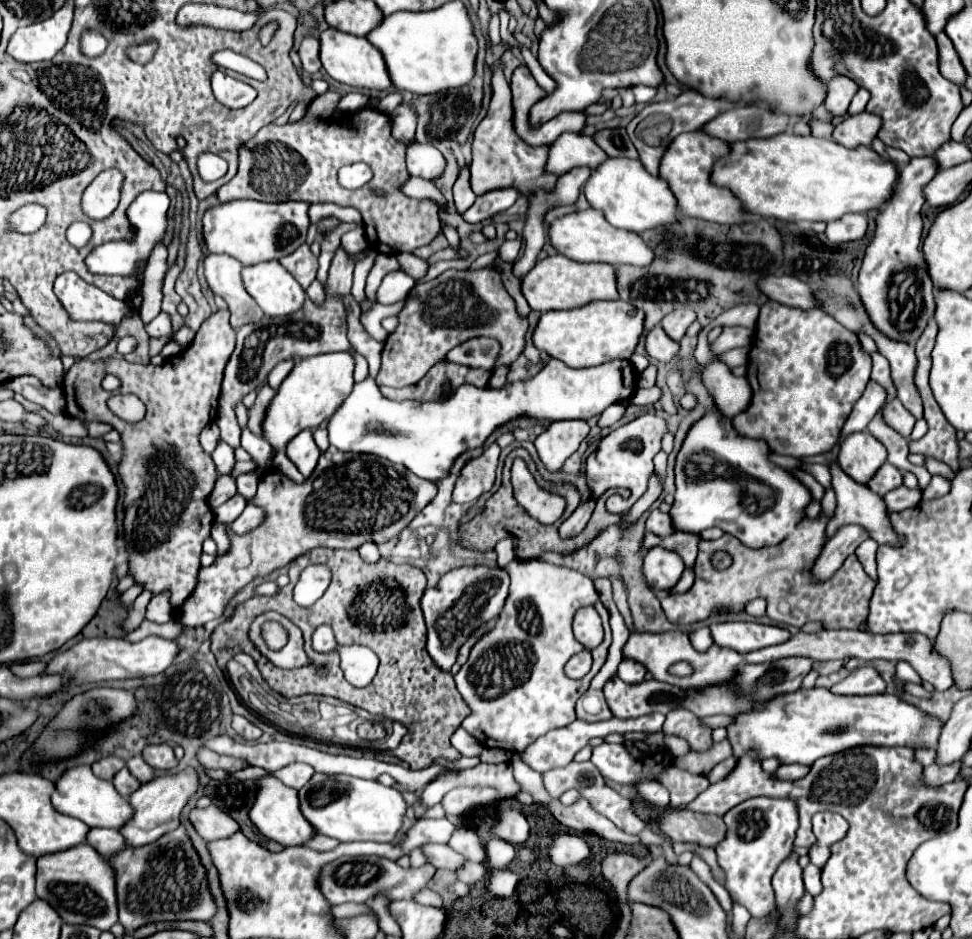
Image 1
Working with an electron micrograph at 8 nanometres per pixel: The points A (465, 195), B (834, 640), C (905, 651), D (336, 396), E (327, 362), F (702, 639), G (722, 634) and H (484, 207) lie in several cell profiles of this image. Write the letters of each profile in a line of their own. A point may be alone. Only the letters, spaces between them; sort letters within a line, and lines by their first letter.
A
B C
D E
F
G
H

